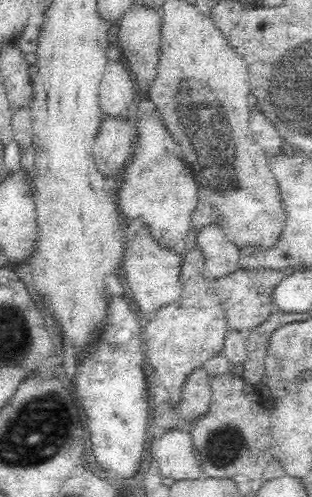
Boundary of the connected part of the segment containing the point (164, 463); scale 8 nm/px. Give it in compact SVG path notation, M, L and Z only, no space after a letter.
M180 428L155 433L151 455L159 462L162 476L171 477L174 480L195 480L204 477L199 458L200 452L194 445L193 437L187 432L182 432Z

